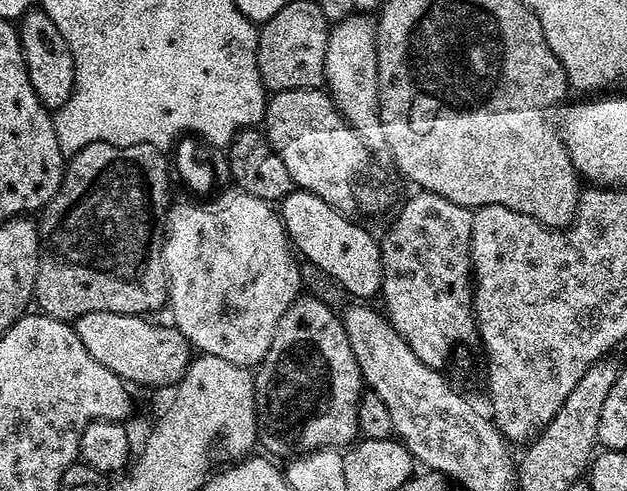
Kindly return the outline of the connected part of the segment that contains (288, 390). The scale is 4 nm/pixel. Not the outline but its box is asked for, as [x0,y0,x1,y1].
[254,295,365,457]

